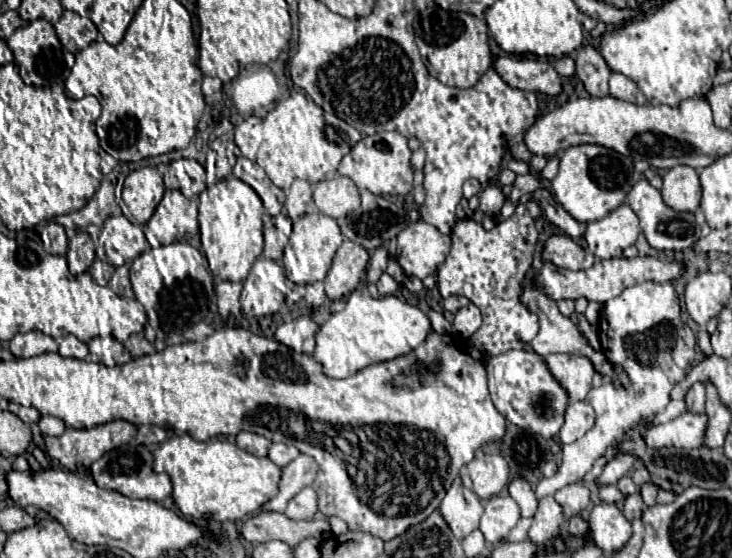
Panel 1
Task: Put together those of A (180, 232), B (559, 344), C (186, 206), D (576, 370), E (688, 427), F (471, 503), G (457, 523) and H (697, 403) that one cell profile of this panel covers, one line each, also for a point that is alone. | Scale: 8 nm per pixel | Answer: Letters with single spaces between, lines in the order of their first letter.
A C
B
D
E
F G
H

